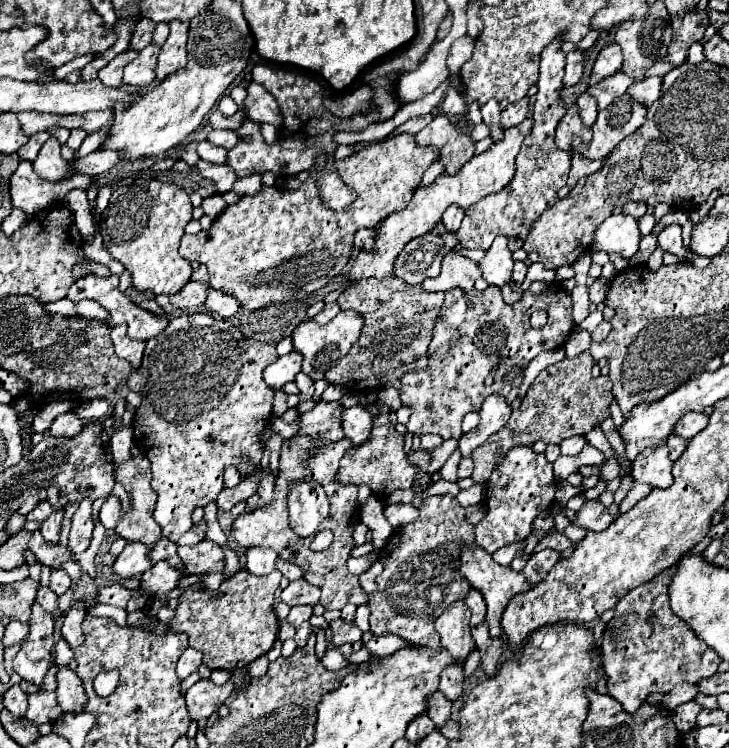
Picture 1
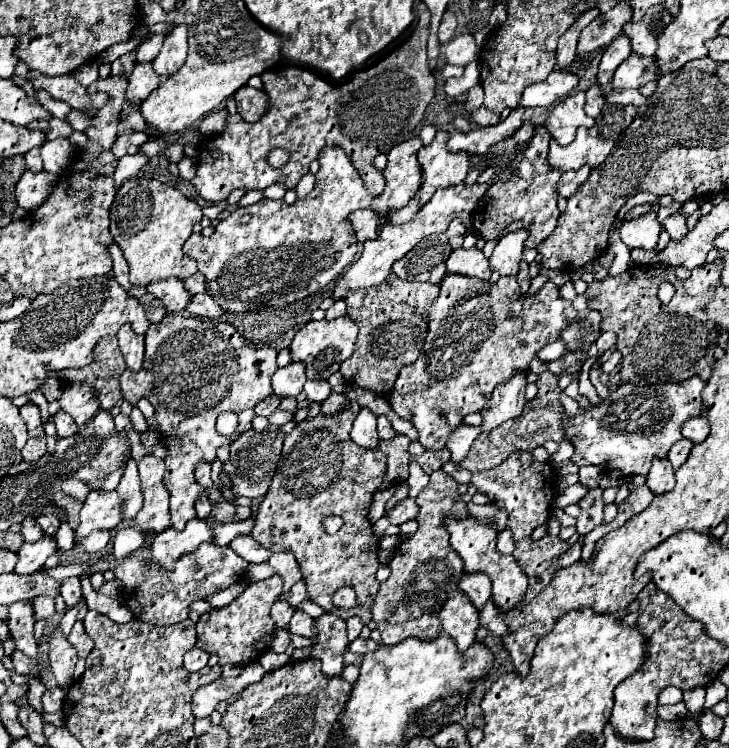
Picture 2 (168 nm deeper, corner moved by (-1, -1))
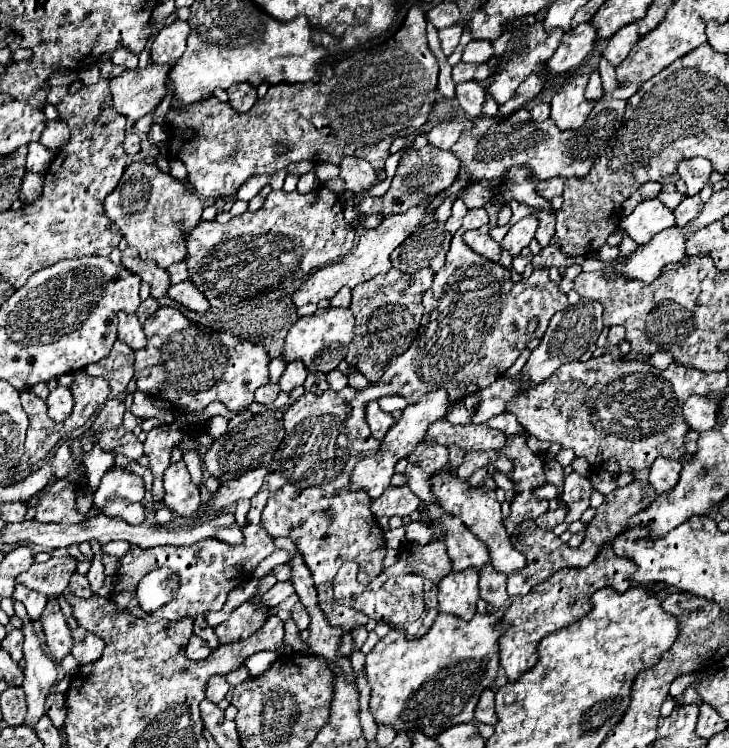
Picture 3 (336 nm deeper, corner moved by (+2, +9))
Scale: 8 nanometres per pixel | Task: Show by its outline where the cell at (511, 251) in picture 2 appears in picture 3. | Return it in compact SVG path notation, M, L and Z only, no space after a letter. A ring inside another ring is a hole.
M528 215L524 219L520 219L516 225L512 225L506 233L506 237L502 239L500 247L506 249L512 257L516 257L524 247L528 247L528 243L534 239L538 227L538 219L534 215Z

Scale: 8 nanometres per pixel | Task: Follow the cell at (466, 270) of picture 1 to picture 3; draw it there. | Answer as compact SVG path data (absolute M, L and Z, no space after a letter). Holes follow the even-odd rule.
M466 231L462 235L464 243L478 255L498 263L500 261L500 249L498 249L498 243L490 237L490 235L480 235L478 231Z

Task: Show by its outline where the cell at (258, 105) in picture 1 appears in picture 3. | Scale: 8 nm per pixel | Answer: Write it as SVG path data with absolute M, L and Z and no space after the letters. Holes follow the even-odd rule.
M238 83L238 85L232 85L228 89L228 95L230 95L230 105L238 111L238 113L246 113L254 103L256 103L256 87L250 85L250 83Z

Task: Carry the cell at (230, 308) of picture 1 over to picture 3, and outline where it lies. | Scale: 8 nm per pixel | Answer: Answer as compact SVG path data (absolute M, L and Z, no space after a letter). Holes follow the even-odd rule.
M190 281L172 285L170 291L168 291L168 297L178 301L180 305L184 305L186 309L192 309L192 311L198 311L198 313L206 313L210 309L210 303L206 301L206 297Z

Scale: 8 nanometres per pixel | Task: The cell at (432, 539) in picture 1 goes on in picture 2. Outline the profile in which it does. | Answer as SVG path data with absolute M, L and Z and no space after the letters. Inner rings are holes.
M435 471L431 473L433 479L429 483L429 487L425 487L425 491L417 497L419 503L419 513L417 513L417 523L419 529L413 537L407 537L405 541L401 541L395 549L395 555L389 563L391 575L389 579L379 587L377 599L371 607L373 613L373 621L377 623L377 629L381 631L381 641L385 645L395 645L407 637L419 637L419 639L435 639L441 631L439 625L439 611L445 603L445 599L451 595L451 591L457 589L459 579L463 575L463 561L461 557L451 549L449 545L449 533L445 531L445 517L467 517L467 505L465 501L459 497L457 493L457 483L453 481L453 477L445 471ZM421 579L431 579L435 581L435 585L423 583L419 585ZM405 601L405 605L409 607L413 619L409 619L407 623L397 623L391 617L391 611L395 607L395 603Z

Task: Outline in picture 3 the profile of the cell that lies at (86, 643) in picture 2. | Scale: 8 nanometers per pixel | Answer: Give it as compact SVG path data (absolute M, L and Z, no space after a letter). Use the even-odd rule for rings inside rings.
M80 625L72 631L72 639L74 639L74 647L72 647L72 655L80 665L86 665L94 659L98 659L102 655L102 639L96 637L94 633L82 629Z

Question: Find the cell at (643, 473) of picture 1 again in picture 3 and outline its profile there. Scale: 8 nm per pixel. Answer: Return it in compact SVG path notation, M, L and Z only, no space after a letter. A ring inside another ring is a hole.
M658 457L650 467L648 481L656 489L656 493L666 493L666 491L670 491L670 487L676 485L680 469L682 469L680 461Z

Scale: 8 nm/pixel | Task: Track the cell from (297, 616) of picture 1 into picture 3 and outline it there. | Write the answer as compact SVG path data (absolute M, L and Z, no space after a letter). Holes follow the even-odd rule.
M300 601L292 607L292 619L294 619L294 623L298 625L298 629L306 629L308 623L310 623L310 617L308 617L308 613L306 613L306 607L304 607Z

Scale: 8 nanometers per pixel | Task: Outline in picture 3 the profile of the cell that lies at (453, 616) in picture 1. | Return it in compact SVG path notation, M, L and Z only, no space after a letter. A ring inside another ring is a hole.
M466 569L462 573L448 573L438 585L440 613L450 613L462 621L470 621L476 615L478 601L478 573Z

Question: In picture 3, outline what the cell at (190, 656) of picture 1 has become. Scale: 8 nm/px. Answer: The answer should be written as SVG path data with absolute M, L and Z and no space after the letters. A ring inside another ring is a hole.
M196 635L190 637L190 641L188 641L188 645L186 645L186 655L188 655L190 659L200 661L200 659L206 659L210 653L212 653L212 651L210 651L210 647L208 647L208 643L206 643L204 639L200 639L200 637L196 637Z

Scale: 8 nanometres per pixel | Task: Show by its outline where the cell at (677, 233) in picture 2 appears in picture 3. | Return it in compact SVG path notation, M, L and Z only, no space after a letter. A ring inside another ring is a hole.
M698 195L694 197L684 197L684 201L674 209L674 217L676 217L676 225L678 227L686 227L702 209L702 201Z

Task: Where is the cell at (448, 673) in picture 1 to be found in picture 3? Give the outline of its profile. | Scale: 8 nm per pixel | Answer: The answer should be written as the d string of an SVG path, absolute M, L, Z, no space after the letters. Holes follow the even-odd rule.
M484 689L480 695L480 701L476 705L474 717L478 723L488 723L494 725L496 723L496 713L494 713L494 691L492 689Z

